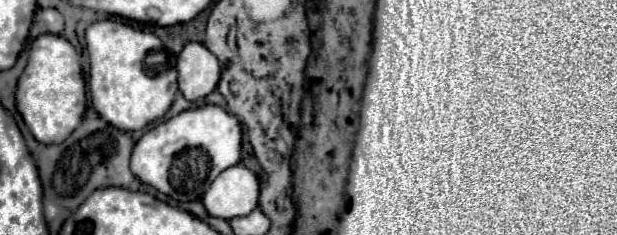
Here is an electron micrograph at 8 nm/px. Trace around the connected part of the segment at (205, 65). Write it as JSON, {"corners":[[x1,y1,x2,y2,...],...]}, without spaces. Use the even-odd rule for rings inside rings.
{"corners":[[188,42,178,54,178,84,186,100,206,98,220,80,218,58,200,42]]}

